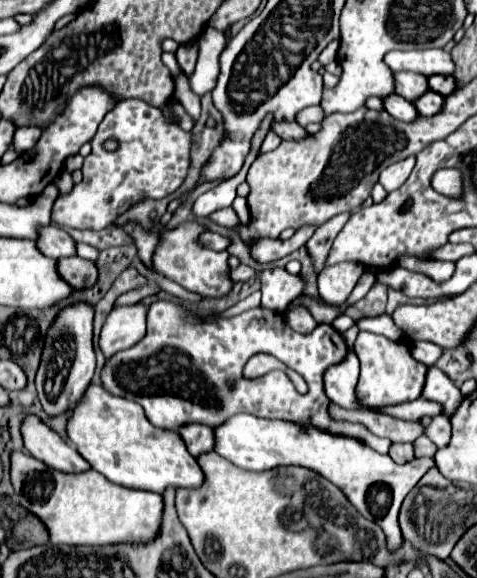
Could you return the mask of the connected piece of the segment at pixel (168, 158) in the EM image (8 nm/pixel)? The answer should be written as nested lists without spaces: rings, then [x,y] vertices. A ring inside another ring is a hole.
[[[121,100],[101,122],[95,138],[91,140],[91,154],[85,158],[83,164],[83,182],[75,184],[73,190],[65,196],[59,196],[53,206],[51,222],[61,228],[77,228],[77,230],[103,230],[109,224],[115,222],[117,216],[127,212],[131,206],[145,198],[165,198],[173,194],[185,180],[185,174],[191,164],[191,146],[193,146],[193,134],[181,130],[177,124],[169,124],[163,118],[163,110],[155,108],[151,104],[145,104],[143,100]],[[107,138],[119,138],[119,150],[107,152],[103,148],[103,142]]]

